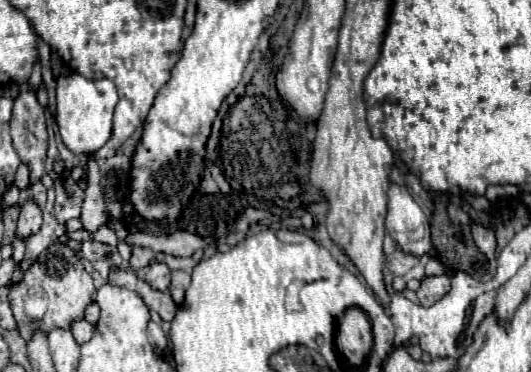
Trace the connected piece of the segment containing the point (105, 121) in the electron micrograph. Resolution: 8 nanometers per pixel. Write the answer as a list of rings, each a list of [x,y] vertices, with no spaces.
[[[69,72],[57,80],[57,126],[63,144],[73,154],[93,154],[111,136],[113,110],[117,104],[117,88],[111,80],[87,80],[77,72]]]

